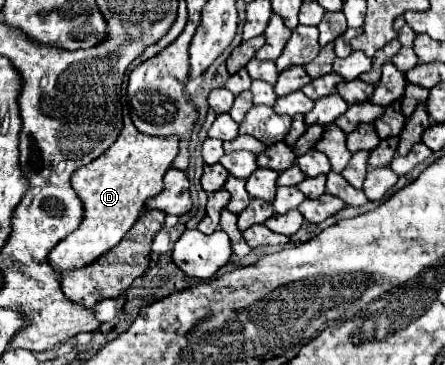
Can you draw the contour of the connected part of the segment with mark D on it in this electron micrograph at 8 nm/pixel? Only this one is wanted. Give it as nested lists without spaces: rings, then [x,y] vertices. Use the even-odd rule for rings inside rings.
[[[125,114],[121,136],[115,140],[109,152],[103,152],[101,158],[93,160],[73,174],[71,184],[85,204],[85,218],[73,234],[69,234],[51,250],[49,264],[59,272],[83,268],[117,246],[143,214],[145,200],[157,196],[163,190],[163,174],[167,168],[171,168],[177,152],[177,136],[161,138],[141,134]]]

